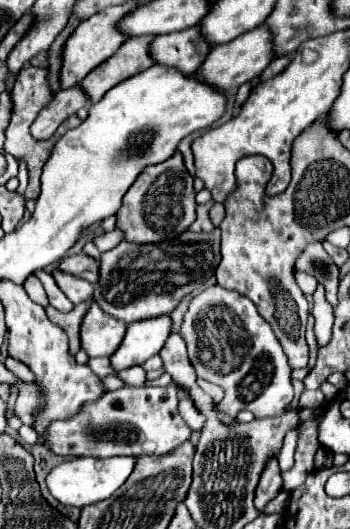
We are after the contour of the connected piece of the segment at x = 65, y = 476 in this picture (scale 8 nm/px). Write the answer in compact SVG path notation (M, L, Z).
M81 457L81 459L65 461L47 475L47 487L49 493L59 503L69 507L85 507L89 503L97 503L111 497L127 481L127 477L133 471L133 465L135 465L133 457L109 457L109 459Z

